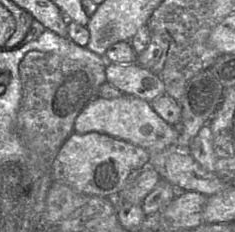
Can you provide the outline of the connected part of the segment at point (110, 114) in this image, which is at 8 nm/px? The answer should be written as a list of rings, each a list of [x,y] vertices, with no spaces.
[[[127,94],[113,99],[97,97],[77,117],[74,129],[78,134],[106,134],[140,146],[148,152],[176,146],[180,136],[179,126],[170,125],[162,119],[154,111],[152,103]]]

